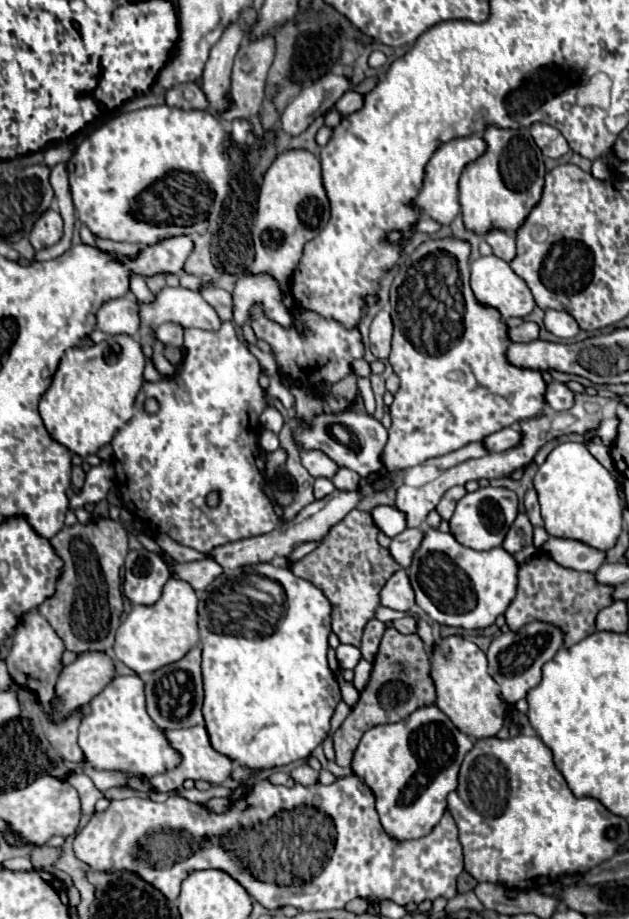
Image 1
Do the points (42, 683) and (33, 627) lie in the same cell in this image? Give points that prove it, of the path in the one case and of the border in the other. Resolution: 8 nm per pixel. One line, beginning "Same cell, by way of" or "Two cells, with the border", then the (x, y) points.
Same cell, by way of (34, 656)

